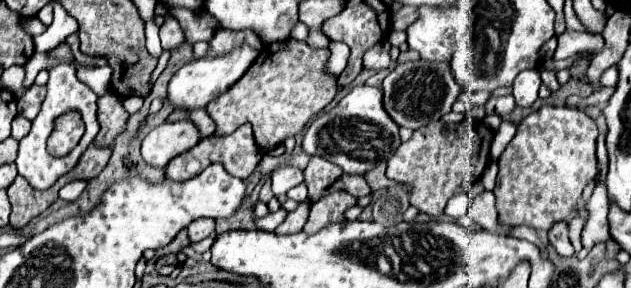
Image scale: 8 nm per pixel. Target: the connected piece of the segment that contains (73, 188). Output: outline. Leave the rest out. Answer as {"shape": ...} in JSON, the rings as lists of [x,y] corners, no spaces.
{"shape":[[[85,180],[72,181],[61,188],[59,198],[68,202],[74,201],[81,195],[86,186],[87,181]]]}

